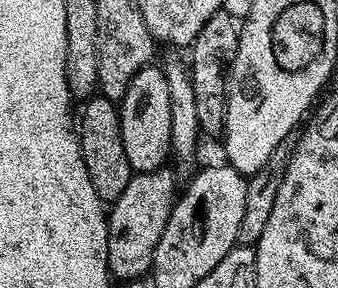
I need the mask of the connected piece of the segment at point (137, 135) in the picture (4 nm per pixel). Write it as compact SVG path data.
M140 68L131 78L127 90L119 100L123 151L134 173L150 172L162 167L171 153L171 94L167 90L170 77L161 68Z

